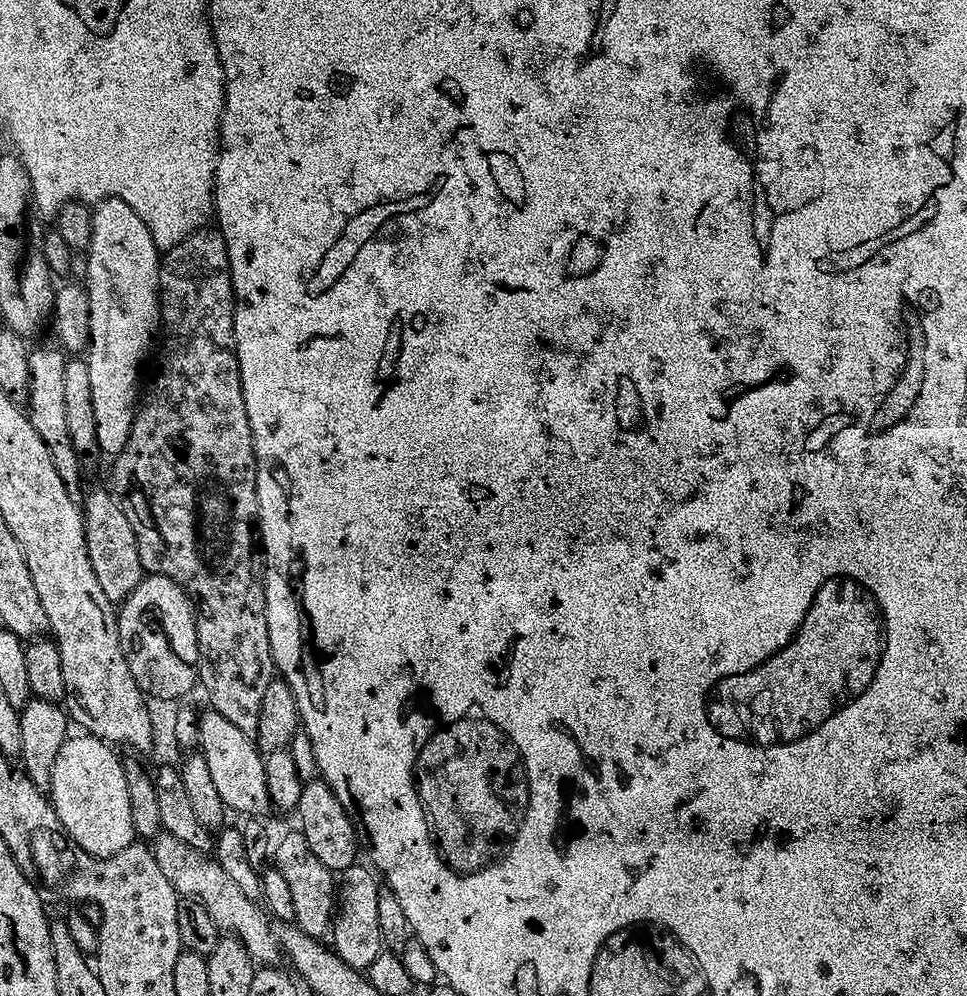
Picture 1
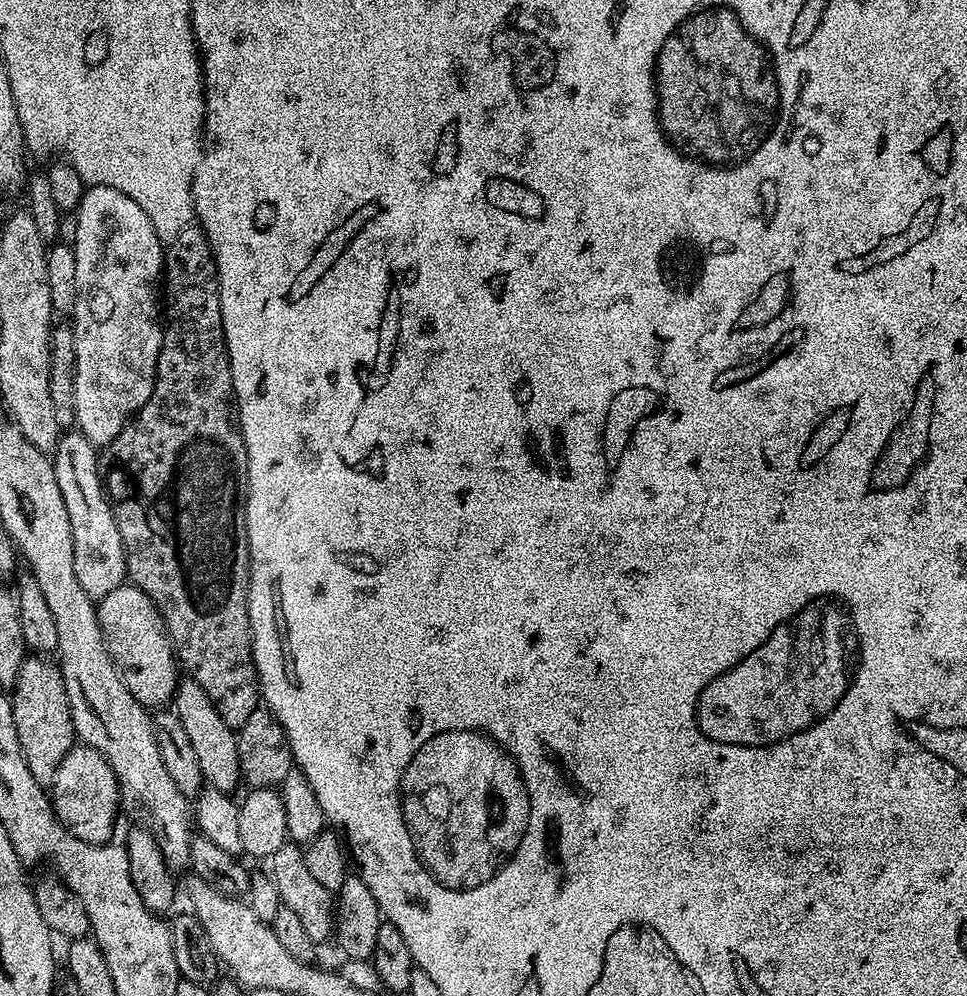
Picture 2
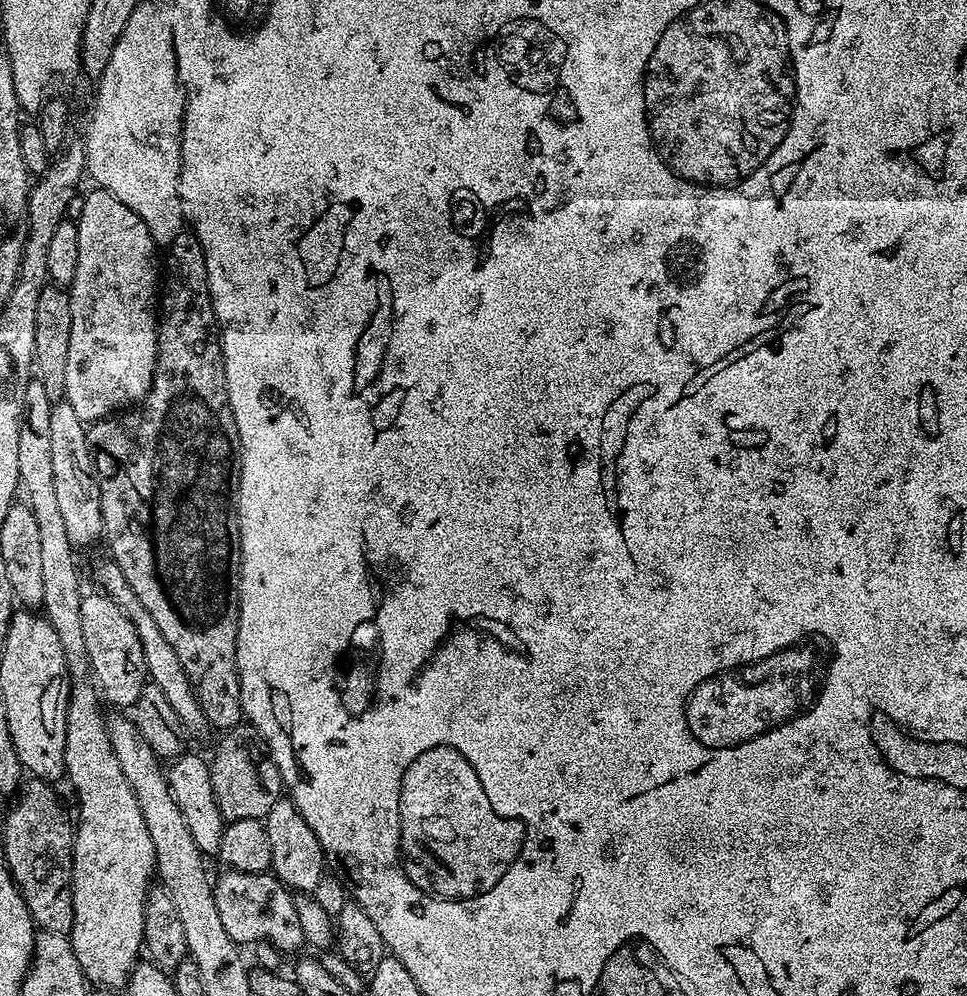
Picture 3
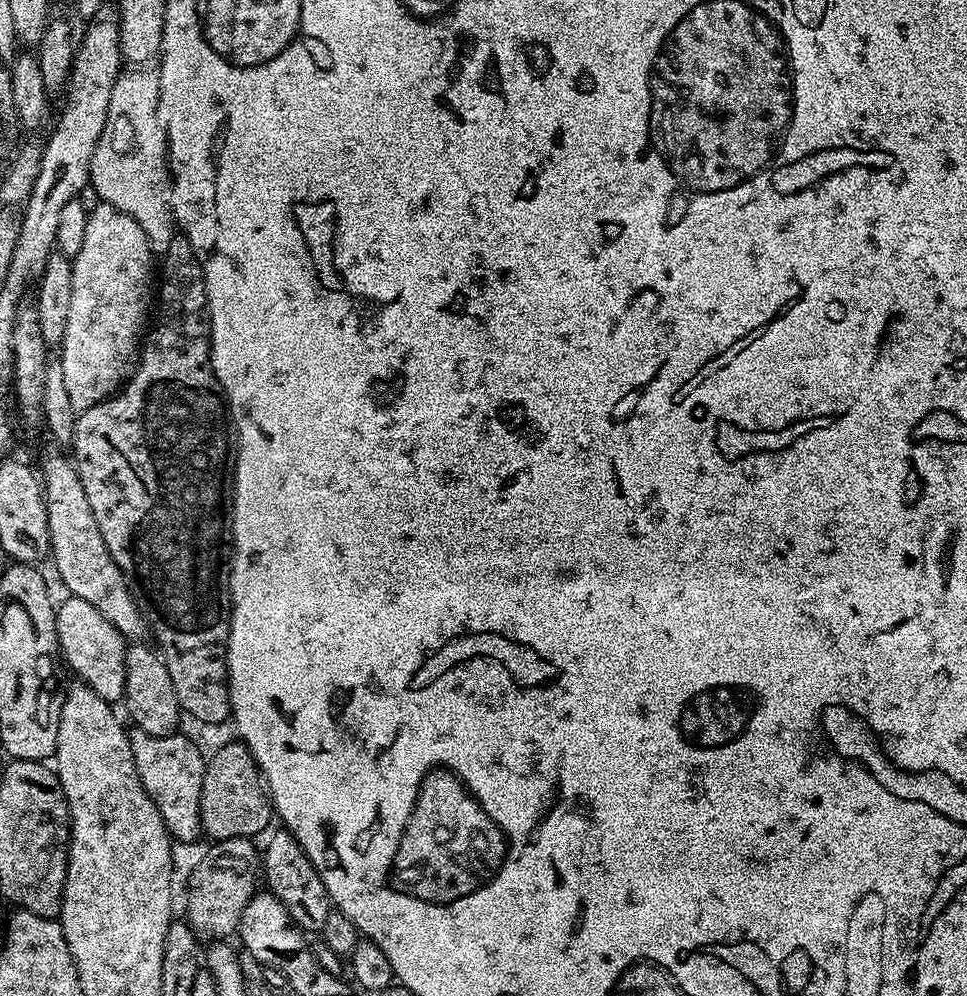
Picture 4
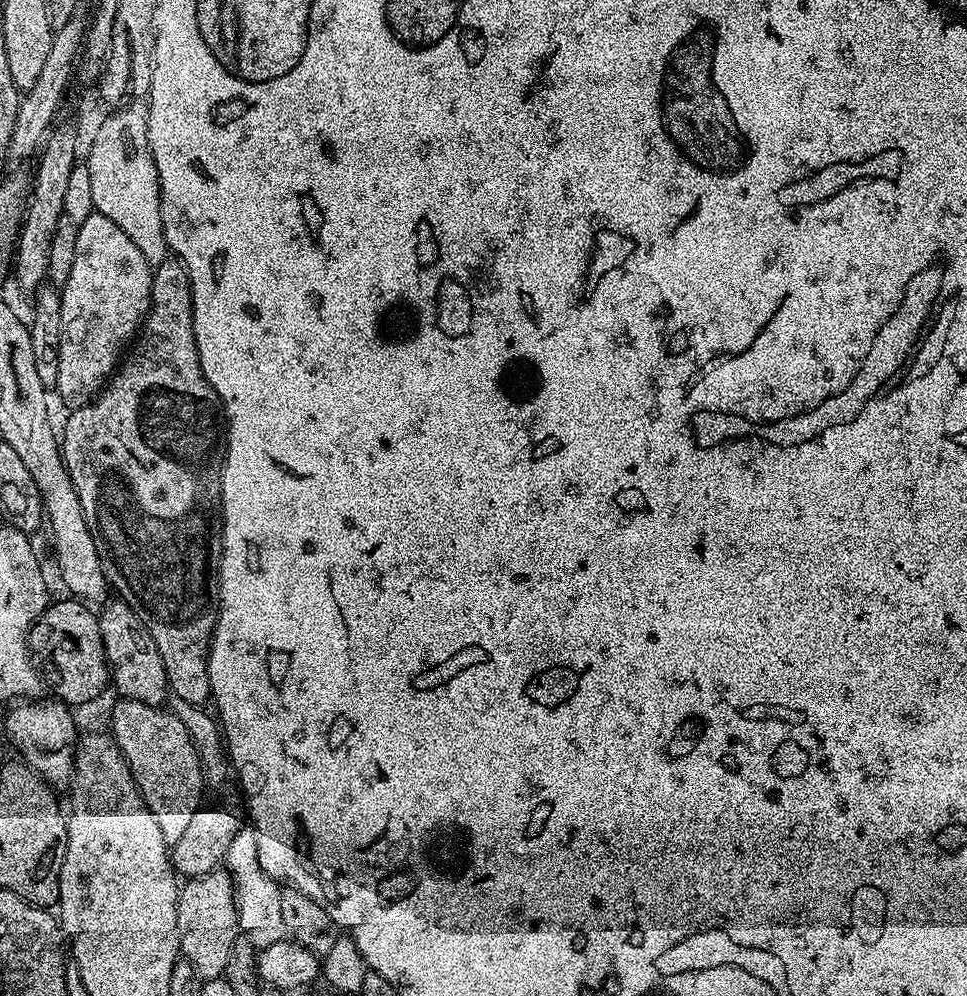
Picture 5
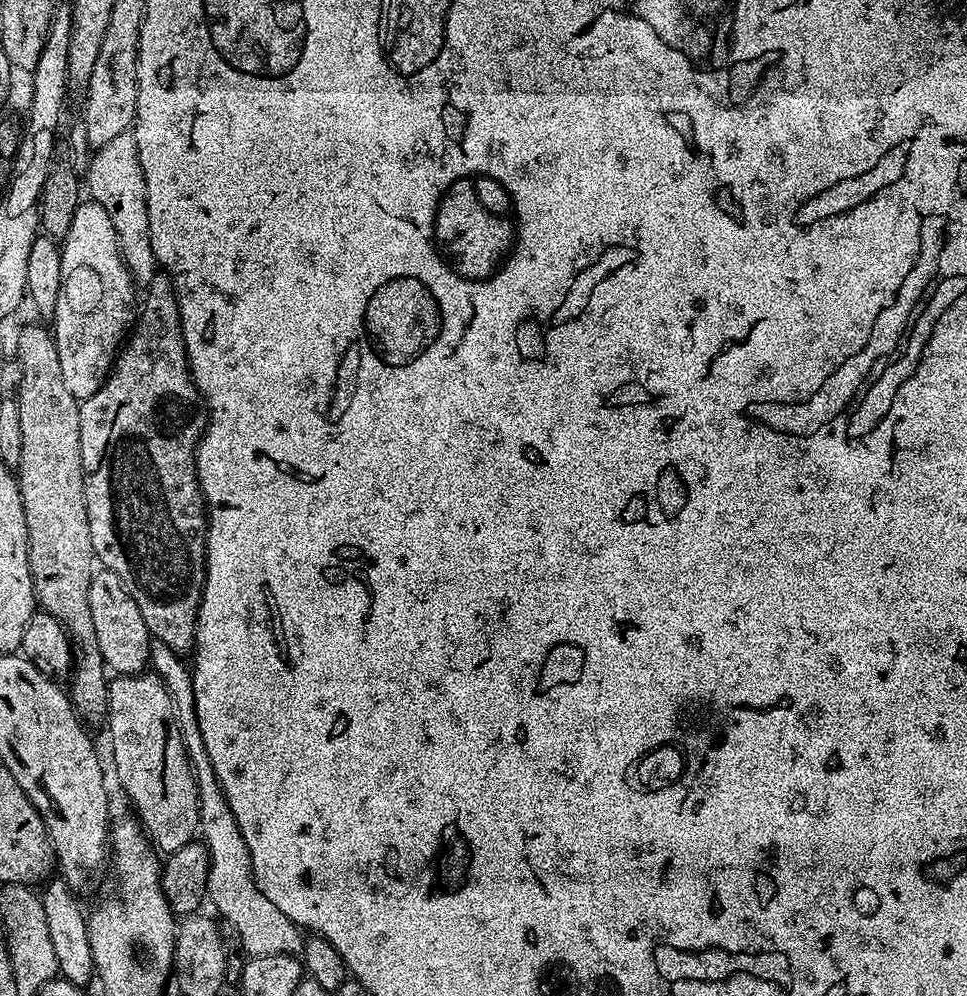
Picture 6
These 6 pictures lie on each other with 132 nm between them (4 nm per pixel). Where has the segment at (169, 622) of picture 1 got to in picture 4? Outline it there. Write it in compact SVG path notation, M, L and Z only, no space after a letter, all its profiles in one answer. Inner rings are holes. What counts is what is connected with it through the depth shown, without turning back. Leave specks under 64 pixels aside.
M68 596L61 604L59 601L56 608L56 637L60 643L63 663L70 672L72 667L72 672L76 675L73 677L79 683L90 686L98 698L109 702L123 701L129 641L114 625L106 622L106 618L102 618L102 614L98 614L90 602L77 596Z

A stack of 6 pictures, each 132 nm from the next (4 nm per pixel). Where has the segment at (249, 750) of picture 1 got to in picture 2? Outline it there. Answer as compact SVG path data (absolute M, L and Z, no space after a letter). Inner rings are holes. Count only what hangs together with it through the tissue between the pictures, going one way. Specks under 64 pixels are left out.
M191 678L181 679L176 686L174 711L182 722L182 727L186 729L191 744L194 745L205 785L229 794L235 793L235 788L241 787L242 784L240 759L236 749L236 732L230 726L226 726L226 722L222 722L210 694L206 694L206 690L202 690L202 686L198 686L198 682L194 682Z

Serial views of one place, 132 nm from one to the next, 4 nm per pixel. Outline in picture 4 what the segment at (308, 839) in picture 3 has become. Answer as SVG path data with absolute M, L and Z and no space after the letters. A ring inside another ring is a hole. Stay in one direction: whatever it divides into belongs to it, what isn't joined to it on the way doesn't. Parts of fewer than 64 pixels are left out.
M279 830L262 848L262 880L268 883L267 891L276 896L277 900L289 912L289 916L297 928L305 934L323 933L324 923L330 911L328 891L314 866L298 846L298 842L288 831Z

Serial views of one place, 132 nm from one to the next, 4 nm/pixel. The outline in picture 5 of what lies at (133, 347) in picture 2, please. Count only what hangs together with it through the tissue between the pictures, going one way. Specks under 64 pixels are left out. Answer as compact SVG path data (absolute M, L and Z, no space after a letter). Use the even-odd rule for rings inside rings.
M93 212L86 222L76 229L76 249L74 267L70 269L70 278L62 285L62 346L58 358L58 378L55 391L60 392L69 409L81 408L89 403L107 385L110 377L121 363L120 351L129 347L128 339L141 331L142 325L152 305L153 269L142 258L138 246L110 222L101 212Z

